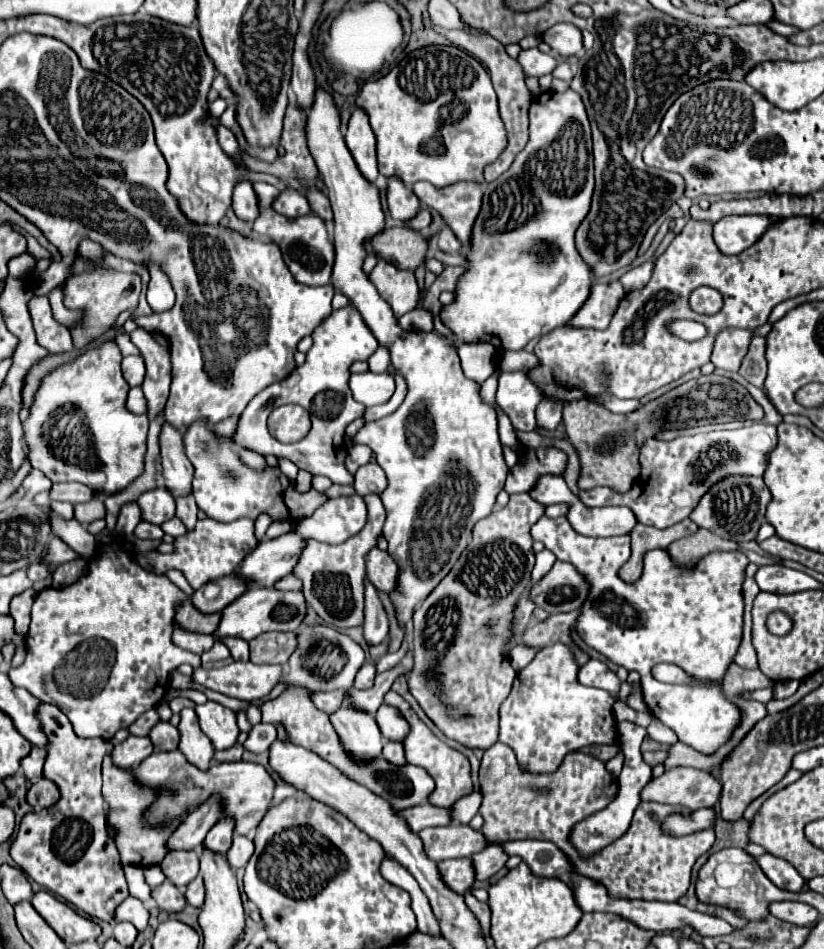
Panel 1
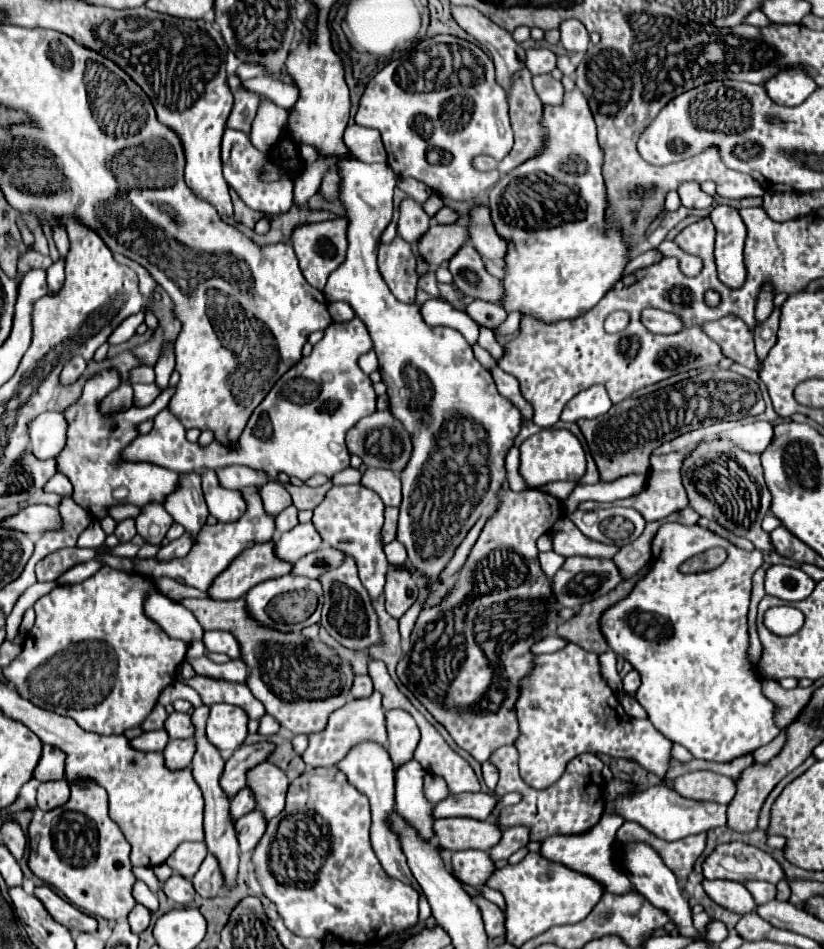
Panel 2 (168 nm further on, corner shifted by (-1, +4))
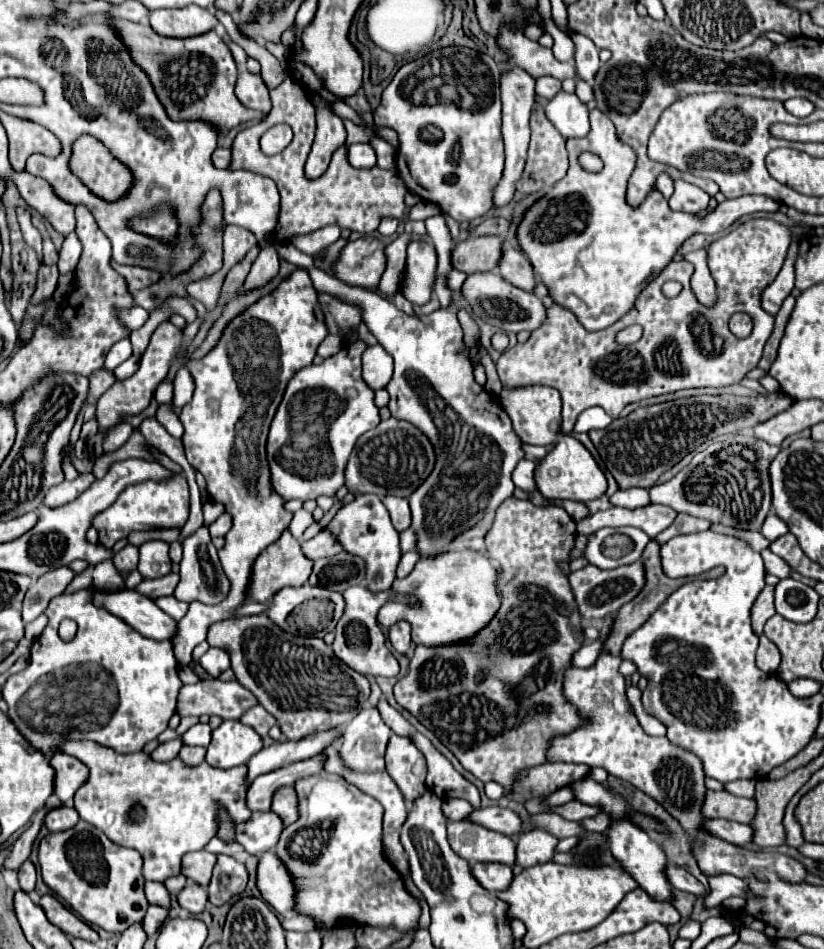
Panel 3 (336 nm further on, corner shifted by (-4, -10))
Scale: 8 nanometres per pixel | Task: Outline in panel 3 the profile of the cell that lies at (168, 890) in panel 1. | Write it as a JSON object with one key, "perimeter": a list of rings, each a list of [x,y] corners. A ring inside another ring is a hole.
{"perimeter":[[[187,883],[181,893],[177,895],[177,901],[183,909],[187,909],[193,915],[203,913],[207,905],[207,891],[203,887],[197,887],[197,883]]]}

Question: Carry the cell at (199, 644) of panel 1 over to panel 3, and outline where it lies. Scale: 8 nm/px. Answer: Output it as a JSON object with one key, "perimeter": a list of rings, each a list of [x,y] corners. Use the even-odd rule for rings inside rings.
{"perimeter":[[[123,589],[115,593],[99,593],[95,591],[95,603],[99,607],[109,609],[113,615],[121,617],[135,631],[149,639],[171,641],[179,627],[167,613],[163,613],[155,601],[137,593],[135,589]]]}

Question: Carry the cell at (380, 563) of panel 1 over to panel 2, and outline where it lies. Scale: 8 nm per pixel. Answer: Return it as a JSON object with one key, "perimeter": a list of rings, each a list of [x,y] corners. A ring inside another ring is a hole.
{"perimeter":[[[394,565],[388,571],[384,593],[386,593],[386,611],[394,619],[400,619],[418,599],[418,587],[410,577],[410,573],[406,569],[398,571]]]}

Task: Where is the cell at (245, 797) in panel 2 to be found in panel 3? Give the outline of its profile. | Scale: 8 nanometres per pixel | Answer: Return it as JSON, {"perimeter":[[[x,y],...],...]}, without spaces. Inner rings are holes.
{"perimeter":[[[315,755],[313,759],[291,763],[287,767],[281,767],[277,771],[271,771],[271,773],[257,777],[247,791],[247,809],[251,813],[253,811],[269,811],[271,809],[271,797],[279,787],[295,785],[295,781],[301,777],[321,773],[321,761],[323,761],[323,757]]]}

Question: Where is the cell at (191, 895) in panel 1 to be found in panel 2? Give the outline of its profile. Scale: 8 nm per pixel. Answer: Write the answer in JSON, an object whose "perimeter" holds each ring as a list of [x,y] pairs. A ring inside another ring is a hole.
{"perimeter":[[[212,853],[206,855],[206,859],[200,865],[198,873],[194,875],[192,883],[194,883],[196,893],[202,897],[216,897],[222,893],[226,883],[222,881],[222,869],[218,869],[218,859]]]}

